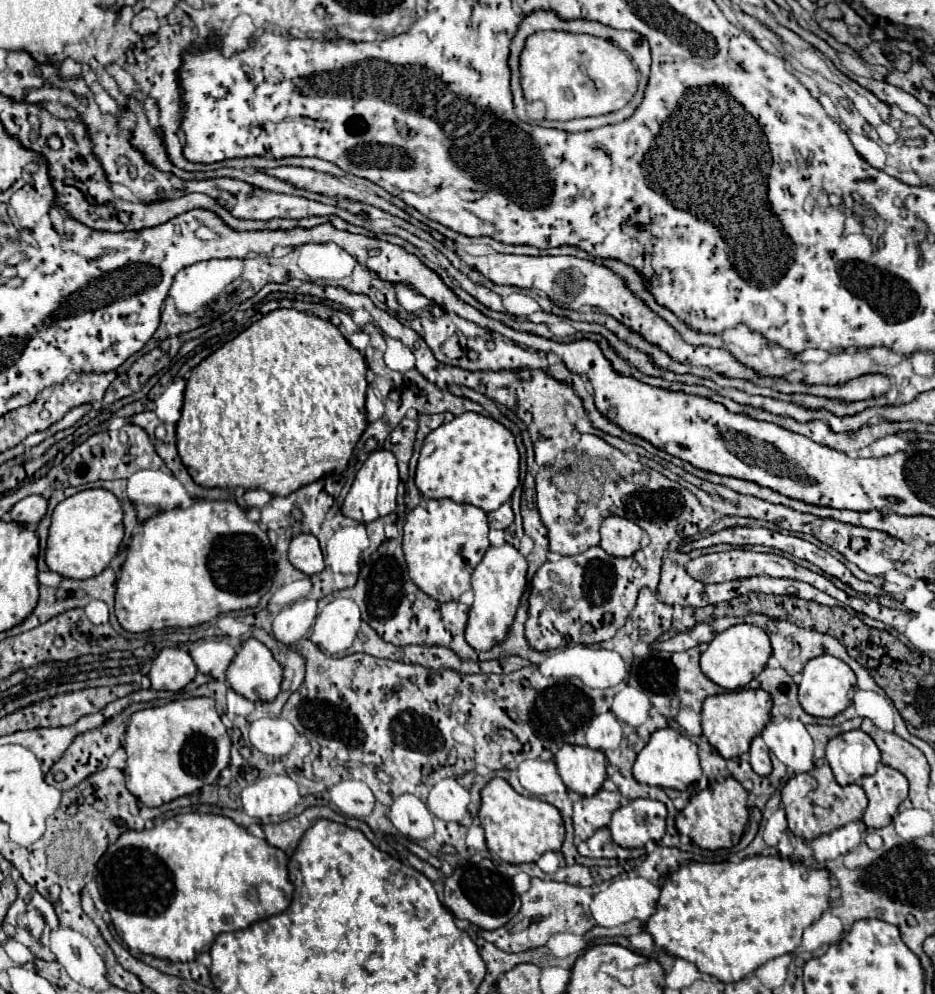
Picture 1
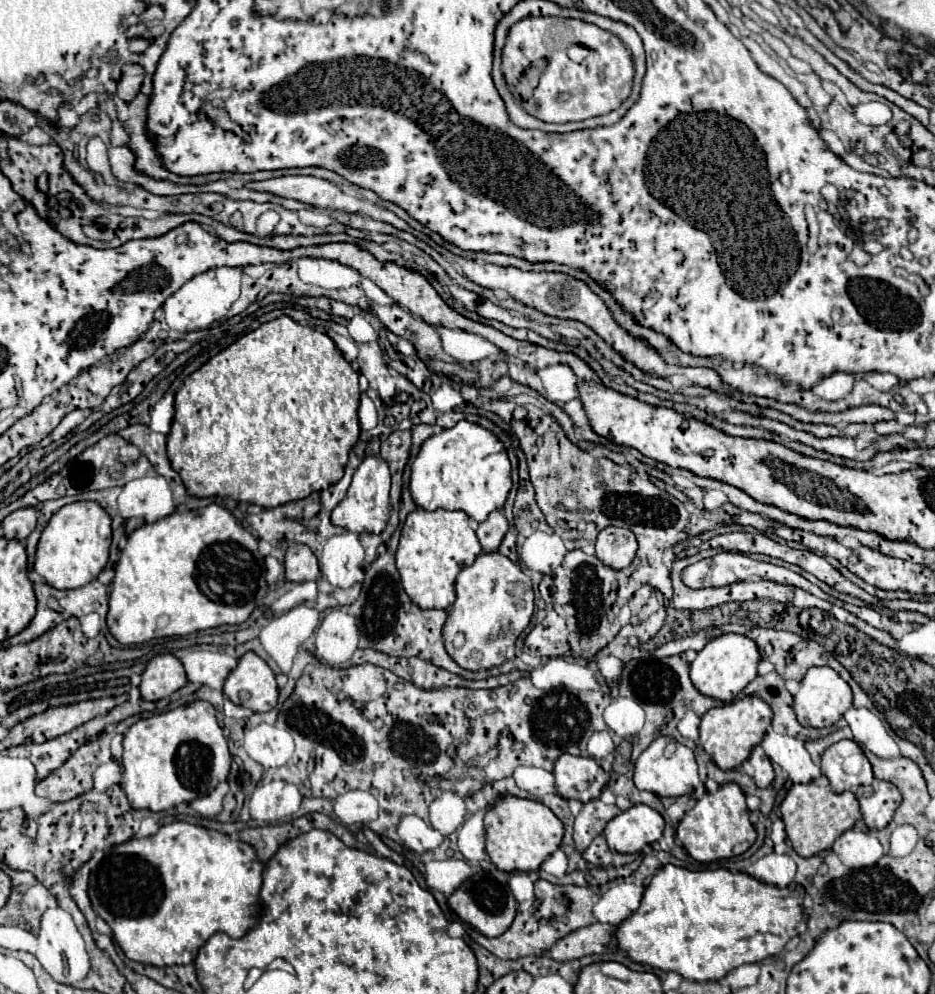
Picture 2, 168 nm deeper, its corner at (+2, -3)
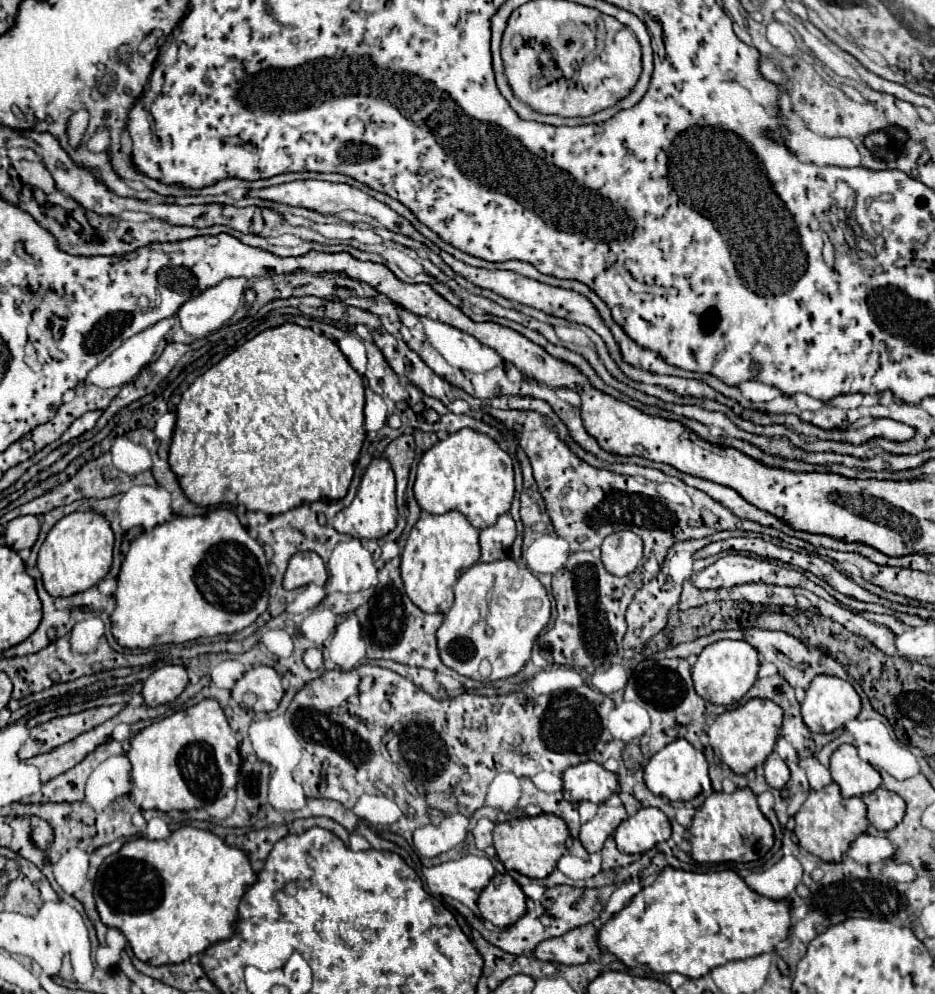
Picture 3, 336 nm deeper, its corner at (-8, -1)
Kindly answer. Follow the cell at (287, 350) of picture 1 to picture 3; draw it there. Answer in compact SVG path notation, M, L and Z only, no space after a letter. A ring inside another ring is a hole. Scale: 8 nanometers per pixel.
M282 324L276 328L268 328L242 344L238 350L222 358L208 372L198 376L190 388L182 394L182 400L176 408L176 430L170 446L170 468L176 472L184 494L198 506L216 506L216 504L244 504L248 510L262 510L270 516L288 512L304 502L316 502L320 498L344 498L348 486L354 476L354 464L360 456L360 448L364 444L364 380L350 366L346 356L340 352L338 344L324 334L316 334L312 328L302 328L298 324Z

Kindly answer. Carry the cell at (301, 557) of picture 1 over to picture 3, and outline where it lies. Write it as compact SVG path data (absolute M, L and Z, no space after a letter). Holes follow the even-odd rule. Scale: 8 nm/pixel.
M298 552L292 556L288 570L284 574L284 588L294 590L306 584L318 584L324 586L328 580L328 572L320 556L316 552Z

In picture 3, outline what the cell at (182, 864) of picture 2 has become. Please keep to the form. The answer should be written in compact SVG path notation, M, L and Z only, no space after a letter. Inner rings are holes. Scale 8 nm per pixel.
M182 826L174 830L166 840L136 838L126 842L116 854L108 856L98 870L94 898L102 922L124 932L134 956L142 962L162 966L186 962L190 960L190 956L204 952L208 946L232 938L238 904L244 892L254 882L256 872L252 870L252 864L244 850L228 846L210 830Z

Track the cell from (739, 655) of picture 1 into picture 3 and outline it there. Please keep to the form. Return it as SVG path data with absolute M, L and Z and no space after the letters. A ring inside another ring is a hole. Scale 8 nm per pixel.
M718 640L708 644L698 656L698 662L692 666L692 680L698 696L702 696L704 700L732 706L740 702L740 698L752 688L758 678L758 668L758 652L746 640Z

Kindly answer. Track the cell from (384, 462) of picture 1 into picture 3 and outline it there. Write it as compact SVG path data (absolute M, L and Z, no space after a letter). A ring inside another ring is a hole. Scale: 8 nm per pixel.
M374 458L362 476L356 498L348 508L342 508L334 518L334 528L342 534L350 534L358 540L376 540L386 536L396 528L396 482L392 476L392 466L384 458Z

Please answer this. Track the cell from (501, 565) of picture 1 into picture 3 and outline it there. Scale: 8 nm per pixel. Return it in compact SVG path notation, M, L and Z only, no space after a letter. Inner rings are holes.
M512 558L496 562L478 562L458 578L458 582L454 584L454 594L456 594L454 606L446 612L446 618L436 632L442 662L448 668L456 670L458 674L464 674L480 682L486 680L480 678L478 672L482 660L488 660L492 664L492 674L488 676L488 680L498 680L520 672L524 664L530 660L534 640L550 620L550 600L540 580L528 568L518 566Z

